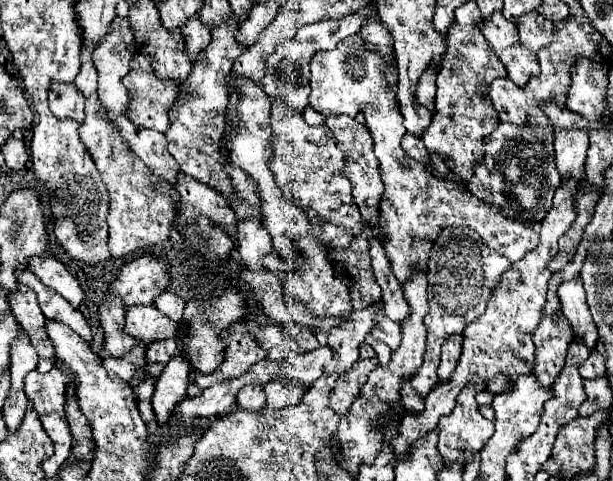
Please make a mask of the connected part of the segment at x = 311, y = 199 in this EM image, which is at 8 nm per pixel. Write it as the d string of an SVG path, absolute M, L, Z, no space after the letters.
M273 101L271 129L273 129L271 145L275 155L271 159L271 171L275 173L283 193L293 195L293 201L303 211L311 207L319 213L319 219L327 219L335 225L341 225L349 229L353 235L361 233L363 221L351 197L351 183L341 175L341 167L345 159L333 141L333 133L323 125L309 127L303 115L287 109L279 101Z

